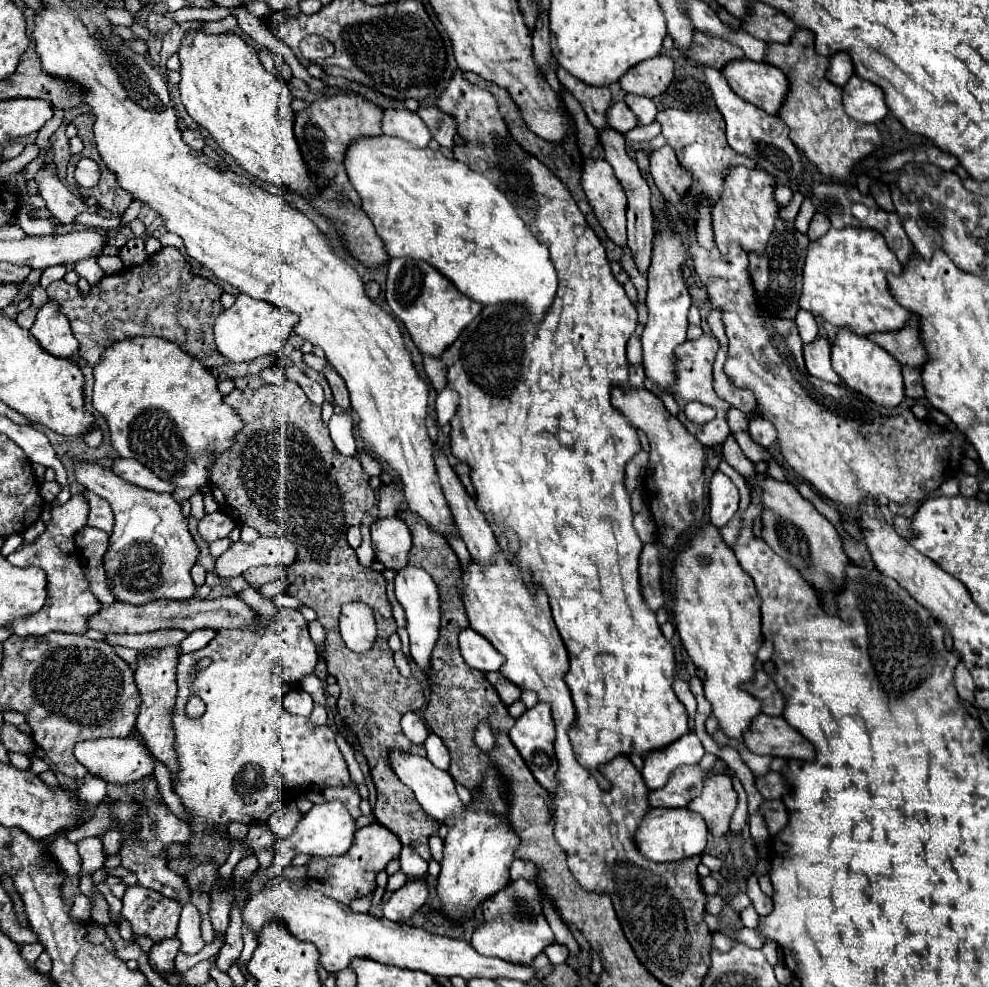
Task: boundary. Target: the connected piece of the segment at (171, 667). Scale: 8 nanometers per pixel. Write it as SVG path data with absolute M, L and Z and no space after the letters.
M163 647L163 649L151 649L151 659L147 663L139 661L137 671L135 671L135 683L141 695L141 707L139 707L139 717L137 717L137 733L145 739L149 751L159 759L175 777L179 773L179 761L175 753L175 731L173 731L173 707L175 707L175 697L177 697L177 683L175 683L175 667L177 667L177 657L179 657L179 647Z

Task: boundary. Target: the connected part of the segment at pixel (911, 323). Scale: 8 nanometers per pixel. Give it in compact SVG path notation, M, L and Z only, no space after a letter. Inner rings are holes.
M917 313L911 315L907 325L895 333L875 333L869 335L879 347L889 351L901 365L923 367L929 359L929 353L921 341L921 317Z

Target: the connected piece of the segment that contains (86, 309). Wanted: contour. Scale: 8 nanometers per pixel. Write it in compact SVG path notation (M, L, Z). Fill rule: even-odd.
M161 247L161 251L149 255L141 265L105 275L85 299L79 295L77 285L69 285L63 279L47 287L47 295L59 301L61 311L71 321L73 335L79 341L81 357L89 365L97 365L101 353L113 343L139 335L155 335L177 343L185 353L195 357L207 369L217 369L229 379L253 375L275 365L277 355L265 355L249 363L233 363L219 355L213 341L213 323L223 311L219 301L221 293L223 289L217 283L191 273L189 263L177 247Z

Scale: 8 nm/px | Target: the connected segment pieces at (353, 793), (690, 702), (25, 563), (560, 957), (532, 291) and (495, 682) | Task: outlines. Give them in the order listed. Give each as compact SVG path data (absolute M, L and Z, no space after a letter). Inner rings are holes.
M351 781L349 785L345 785L345 787L325 787L323 789L323 797L327 799L327 801L341 801L341 803L345 803L347 805L347 809L351 811L351 815L355 815L355 819L361 815L361 811L359 811L359 803L361 803L361 795L359 795L359 791L357 791L357 783L355 781Z
M676 676L673 683L673 690L675 691L678 699L685 705L686 710L688 710L688 714L692 715L694 710L697 709L697 702L690 691L688 683ZM677 679L679 679L679 683L675 684L675 680Z
M73 495L65 505L53 507L53 517L45 529L45 533L29 545L21 545L15 553L7 557L11 565L17 567L41 567L47 575L47 603L45 609L25 617L17 619L5 629L9 629L17 637L41 637L51 631L61 631L61 633L77 633L83 635L87 631L87 617L99 611L99 601L97 597L89 591L87 581L83 579L81 567L77 567L77 551L75 551L75 533L81 531L87 523L87 513L89 505L81 495Z
M553 943L553 945L551 945L551 947L547 947L543 953L551 959L551 963L553 963L553 965L561 965L561 963L565 963L565 961L567 961L567 957L569 957L567 947L565 947L565 945L559 945L559 943Z
M381 135L379 139L359 139L359 143L353 143L349 149L347 149L347 175L349 175L349 181L351 185L355 187L355 191L359 193L361 197L361 203L363 203L363 211L367 213L367 217L373 221L375 229L377 229L377 235L381 237L383 245L385 245L385 251L389 253L389 257L411 257L411 259L421 259L421 261L427 261L431 267L435 267L441 275L445 275L465 297L481 303L483 307L487 305L499 305L499 303L511 303L511 305L521 305L523 309L529 311L531 315L531 321L533 323L539 323L545 313L549 311L553 299L555 299L555 293L557 293L557 271L553 267L553 261L549 259L549 251L545 245L537 243L535 235L527 229L527 225L523 223L523 219L515 213L515 207L511 205L511 201L505 197L505 193L501 193L487 177L471 171L465 163L461 161L455 161L455 159L447 159L441 151L433 151L429 147L411 147L409 143L403 143L403 139L395 139L395 137L387 137L387 135Z
M495 671L495 673L487 673L485 677L487 677L487 681L497 689L497 693L499 693L501 701L503 701L507 707L519 699L521 691L519 691L519 689L515 689L515 687L513 687L513 683L507 683L507 679L503 679L503 675L499 675L497 671Z

